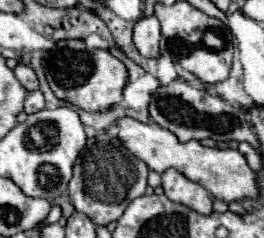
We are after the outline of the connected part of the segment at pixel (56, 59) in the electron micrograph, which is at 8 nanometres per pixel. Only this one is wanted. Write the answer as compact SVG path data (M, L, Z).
M60 40L46 62L46 80L56 98L80 106L86 112L102 112L122 100L128 70L108 50L88 50L84 40Z

